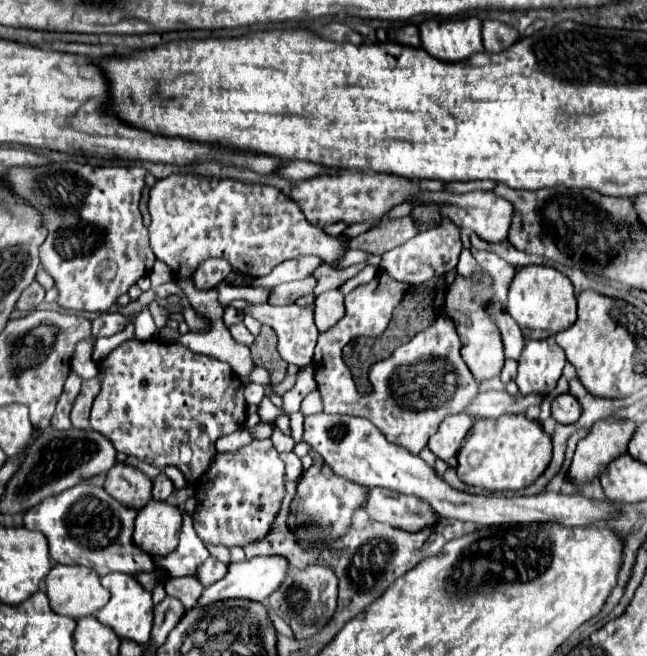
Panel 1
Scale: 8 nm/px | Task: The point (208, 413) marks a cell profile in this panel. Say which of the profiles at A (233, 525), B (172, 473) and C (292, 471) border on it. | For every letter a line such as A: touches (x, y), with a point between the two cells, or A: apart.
A: touches (207, 469)
B: touches (177, 468)
C: apart

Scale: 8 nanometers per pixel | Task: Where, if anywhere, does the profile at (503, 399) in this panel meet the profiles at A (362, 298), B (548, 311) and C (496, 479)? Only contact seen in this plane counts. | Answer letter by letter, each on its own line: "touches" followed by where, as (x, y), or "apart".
A: touches (471, 400)
B: apart
C: touches (498, 416)

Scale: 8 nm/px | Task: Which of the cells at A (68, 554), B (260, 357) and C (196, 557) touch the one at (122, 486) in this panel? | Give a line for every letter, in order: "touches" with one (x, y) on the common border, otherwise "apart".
A: touches (115, 498)
B: apart
C: apart

